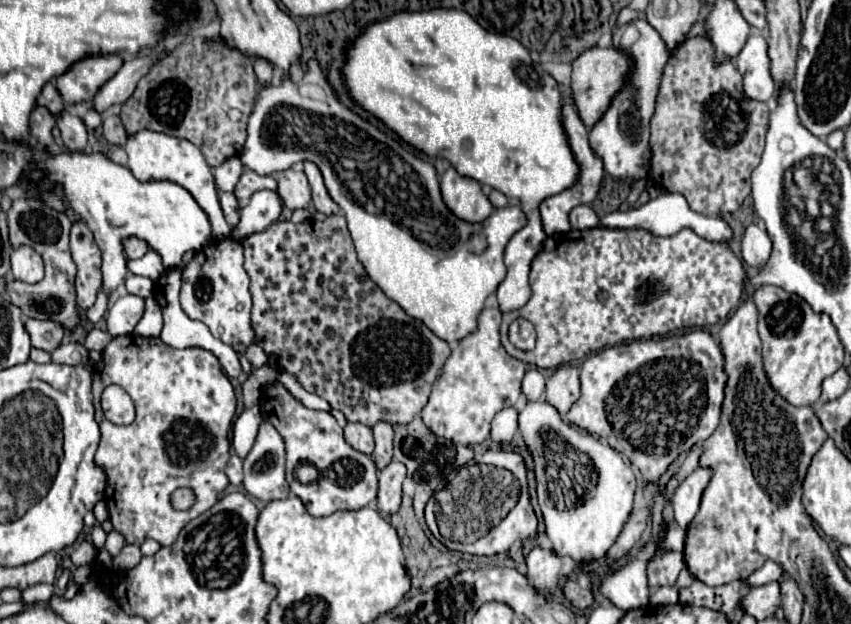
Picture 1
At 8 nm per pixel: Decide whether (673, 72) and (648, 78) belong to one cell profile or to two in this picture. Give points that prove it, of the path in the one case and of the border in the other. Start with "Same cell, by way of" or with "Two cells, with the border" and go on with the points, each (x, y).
Two cells, with the border (651, 158), (649, 124), (654, 114), (655, 100), (662, 71), (670, 58), (671, 52)

